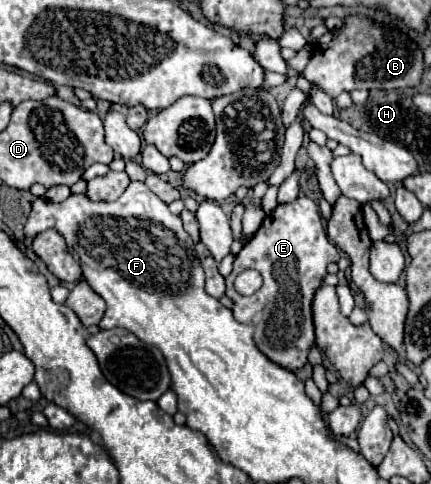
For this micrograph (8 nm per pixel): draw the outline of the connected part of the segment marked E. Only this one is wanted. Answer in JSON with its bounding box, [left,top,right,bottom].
[226,196,338,370]

